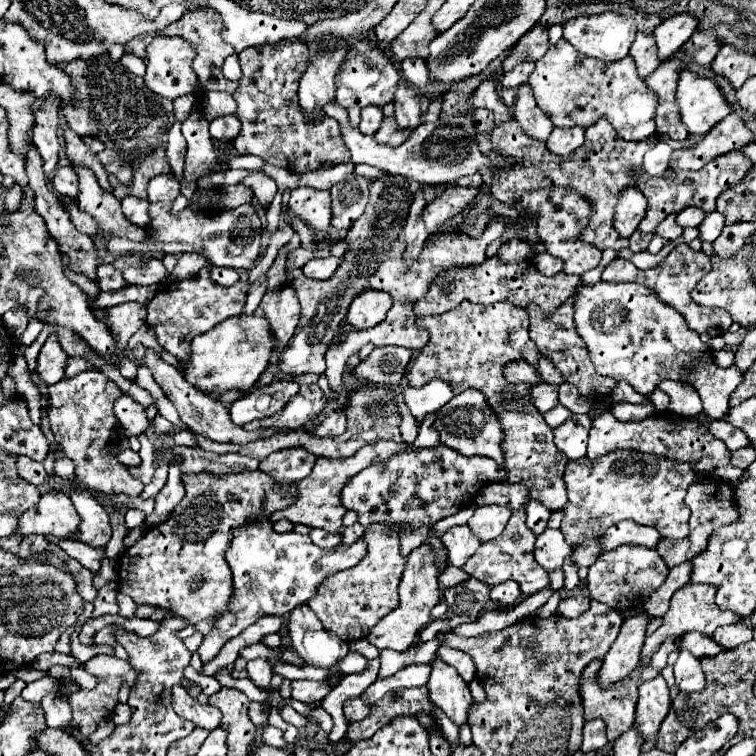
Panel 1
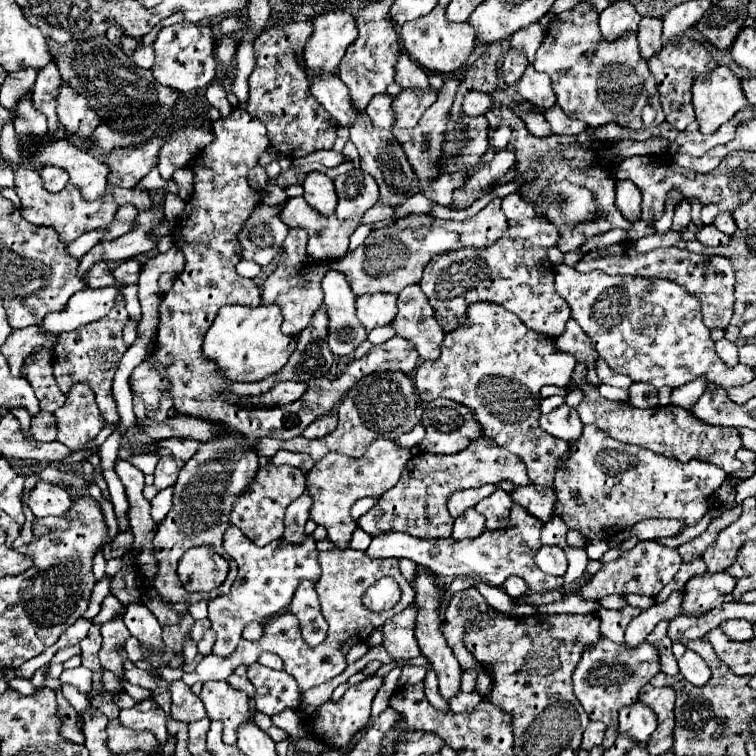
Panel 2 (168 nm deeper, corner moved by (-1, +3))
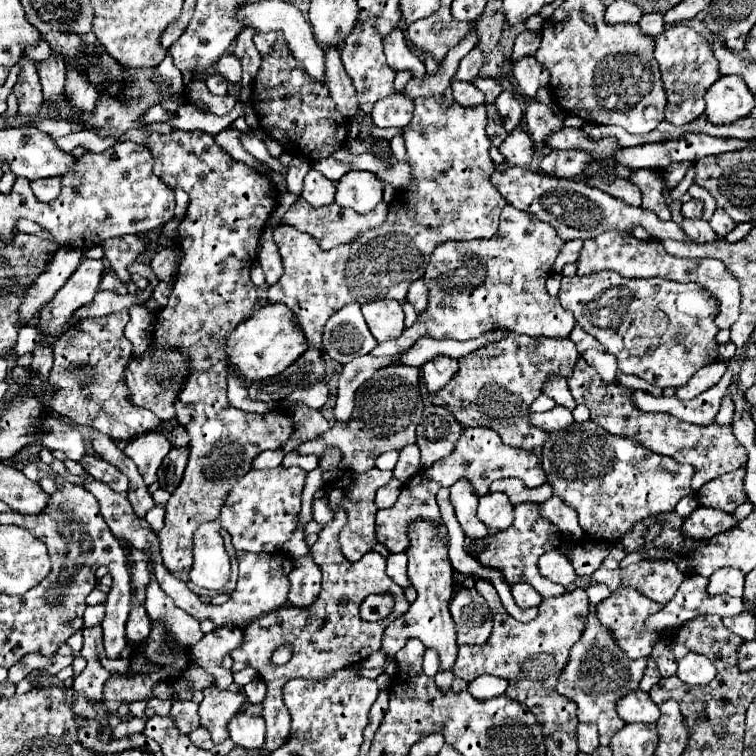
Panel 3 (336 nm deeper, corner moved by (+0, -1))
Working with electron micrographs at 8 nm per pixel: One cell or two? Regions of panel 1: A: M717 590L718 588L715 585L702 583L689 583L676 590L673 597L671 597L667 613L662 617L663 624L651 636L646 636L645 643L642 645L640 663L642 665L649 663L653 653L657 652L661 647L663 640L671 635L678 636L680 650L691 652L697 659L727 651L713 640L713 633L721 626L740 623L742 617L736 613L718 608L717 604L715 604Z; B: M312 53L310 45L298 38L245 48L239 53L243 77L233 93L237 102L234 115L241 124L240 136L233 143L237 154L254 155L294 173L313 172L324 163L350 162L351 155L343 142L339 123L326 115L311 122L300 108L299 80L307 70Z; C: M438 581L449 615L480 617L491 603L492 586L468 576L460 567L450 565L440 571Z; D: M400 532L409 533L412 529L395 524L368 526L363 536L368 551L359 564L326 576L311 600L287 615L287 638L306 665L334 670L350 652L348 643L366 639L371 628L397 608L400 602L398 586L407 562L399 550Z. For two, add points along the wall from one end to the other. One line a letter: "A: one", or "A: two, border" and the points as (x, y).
A: two, border (711, 637), (696, 630), (685, 632), (680, 638)
B: one
C: two, border (470, 578), (450, 587), (442, 588)
D: two, border (308, 603), (308, 606), (326, 629), (333, 631), (348, 642)

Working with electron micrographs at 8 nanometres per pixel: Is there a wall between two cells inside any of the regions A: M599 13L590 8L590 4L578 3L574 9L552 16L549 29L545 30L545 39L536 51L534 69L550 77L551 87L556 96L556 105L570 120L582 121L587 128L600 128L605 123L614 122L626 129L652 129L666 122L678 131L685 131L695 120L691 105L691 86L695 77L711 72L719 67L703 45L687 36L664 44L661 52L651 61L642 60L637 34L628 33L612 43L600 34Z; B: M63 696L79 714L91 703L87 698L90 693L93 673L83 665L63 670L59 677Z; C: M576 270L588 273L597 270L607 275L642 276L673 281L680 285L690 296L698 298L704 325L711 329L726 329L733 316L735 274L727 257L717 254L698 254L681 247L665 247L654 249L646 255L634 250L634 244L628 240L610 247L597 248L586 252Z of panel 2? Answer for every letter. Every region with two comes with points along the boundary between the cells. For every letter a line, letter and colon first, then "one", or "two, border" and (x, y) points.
A: two, border (647, 62), (649, 73), (655, 80), (665, 121)
B: two, border (61, 684), (63, 682), (72, 684), (86, 695)
C: one

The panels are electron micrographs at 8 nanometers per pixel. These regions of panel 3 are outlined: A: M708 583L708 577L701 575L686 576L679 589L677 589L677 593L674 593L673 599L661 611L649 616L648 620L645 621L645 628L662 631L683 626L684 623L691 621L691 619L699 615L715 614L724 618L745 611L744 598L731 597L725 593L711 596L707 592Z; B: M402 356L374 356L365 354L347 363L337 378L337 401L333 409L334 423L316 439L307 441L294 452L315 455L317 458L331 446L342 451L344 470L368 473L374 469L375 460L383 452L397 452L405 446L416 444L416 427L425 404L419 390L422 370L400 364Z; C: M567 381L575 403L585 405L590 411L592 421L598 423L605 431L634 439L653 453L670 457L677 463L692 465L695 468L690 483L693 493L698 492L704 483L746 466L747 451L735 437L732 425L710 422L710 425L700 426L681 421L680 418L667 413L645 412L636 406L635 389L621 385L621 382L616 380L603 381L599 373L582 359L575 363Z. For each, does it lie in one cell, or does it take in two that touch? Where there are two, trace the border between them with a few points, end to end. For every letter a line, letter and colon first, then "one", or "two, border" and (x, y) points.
A: one
B: two, border (400, 364), (379, 368), (354, 393), (354, 405), (349, 420), (346, 423), (336, 423)
C: one

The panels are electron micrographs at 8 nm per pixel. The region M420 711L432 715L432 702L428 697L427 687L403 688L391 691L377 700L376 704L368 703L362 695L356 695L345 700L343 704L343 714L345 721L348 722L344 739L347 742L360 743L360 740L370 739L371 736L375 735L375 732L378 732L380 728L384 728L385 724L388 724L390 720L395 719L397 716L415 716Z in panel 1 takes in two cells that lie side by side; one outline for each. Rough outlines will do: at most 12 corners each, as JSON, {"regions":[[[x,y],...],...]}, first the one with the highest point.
{"regions":[[[427,687],[388,692],[364,720],[348,722],[344,739],[370,739],[397,716],[432,715]],[[356,695],[343,704],[345,721],[364,720],[371,703]]]}

